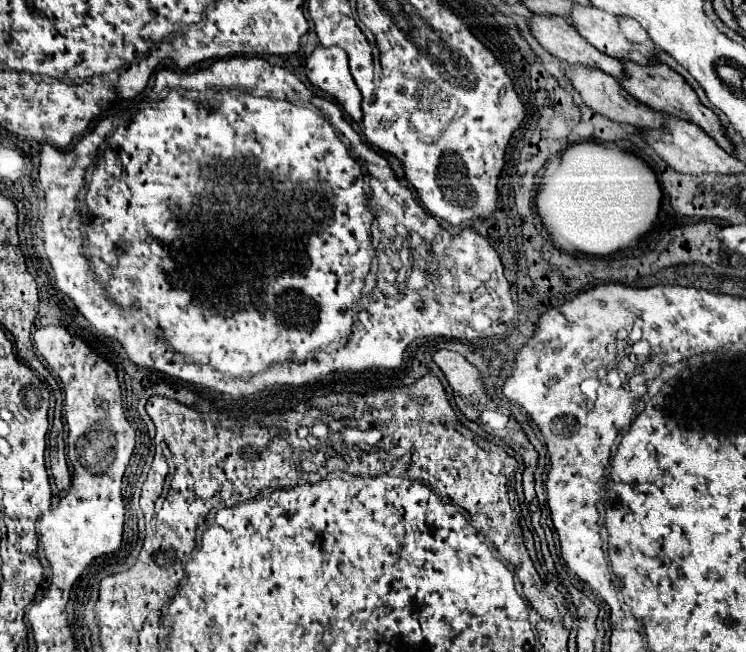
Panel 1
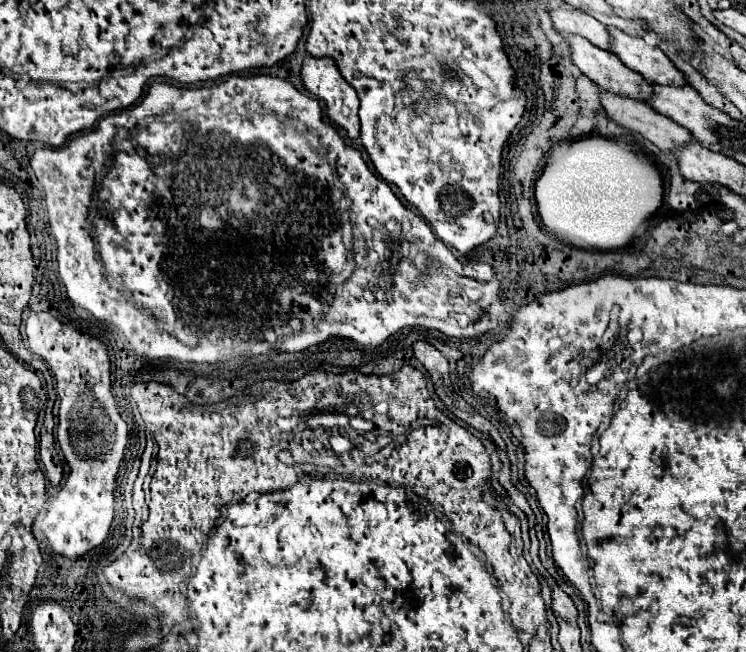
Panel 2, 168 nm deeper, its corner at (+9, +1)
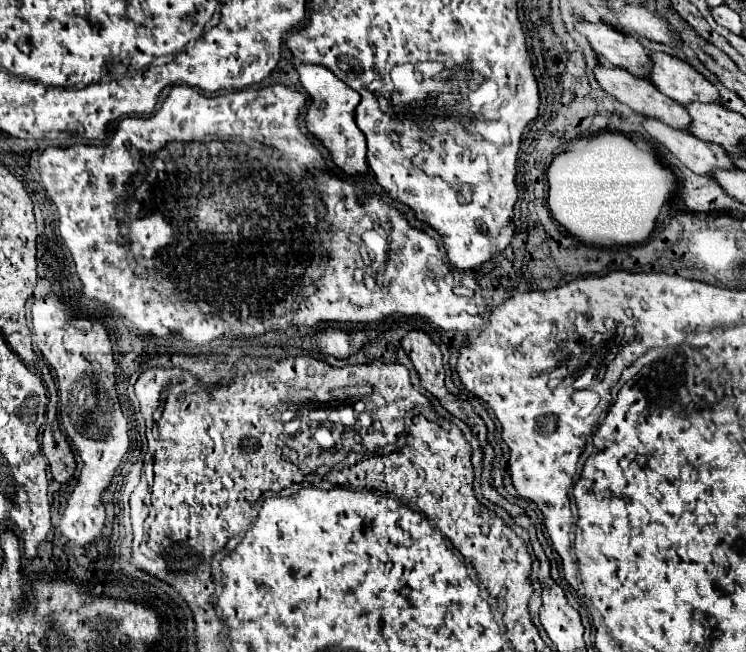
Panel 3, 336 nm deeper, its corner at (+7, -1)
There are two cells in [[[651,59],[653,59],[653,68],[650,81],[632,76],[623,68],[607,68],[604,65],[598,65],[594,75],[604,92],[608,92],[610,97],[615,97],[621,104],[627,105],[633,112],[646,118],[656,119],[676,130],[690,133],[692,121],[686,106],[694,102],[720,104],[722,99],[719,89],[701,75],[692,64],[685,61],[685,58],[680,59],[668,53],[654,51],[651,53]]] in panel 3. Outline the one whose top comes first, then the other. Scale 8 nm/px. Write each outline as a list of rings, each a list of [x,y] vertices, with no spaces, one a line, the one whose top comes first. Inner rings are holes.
[[[654,51],[651,59],[653,68],[650,82],[677,104],[683,107],[694,102],[720,104],[722,99],[719,89],[685,58]]]
[[[598,65],[598,67],[595,68],[594,75],[596,76],[597,83],[601,85],[604,92],[608,92],[610,97],[615,97],[621,104],[627,105],[633,112],[646,118],[656,119],[672,128],[676,128],[676,130],[690,133],[692,121],[691,117],[689,117],[689,113],[687,113],[686,107],[677,104],[675,100],[659,92],[652,82],[632,76],[623,70],[623,68],[607,68],[604,65]]]

